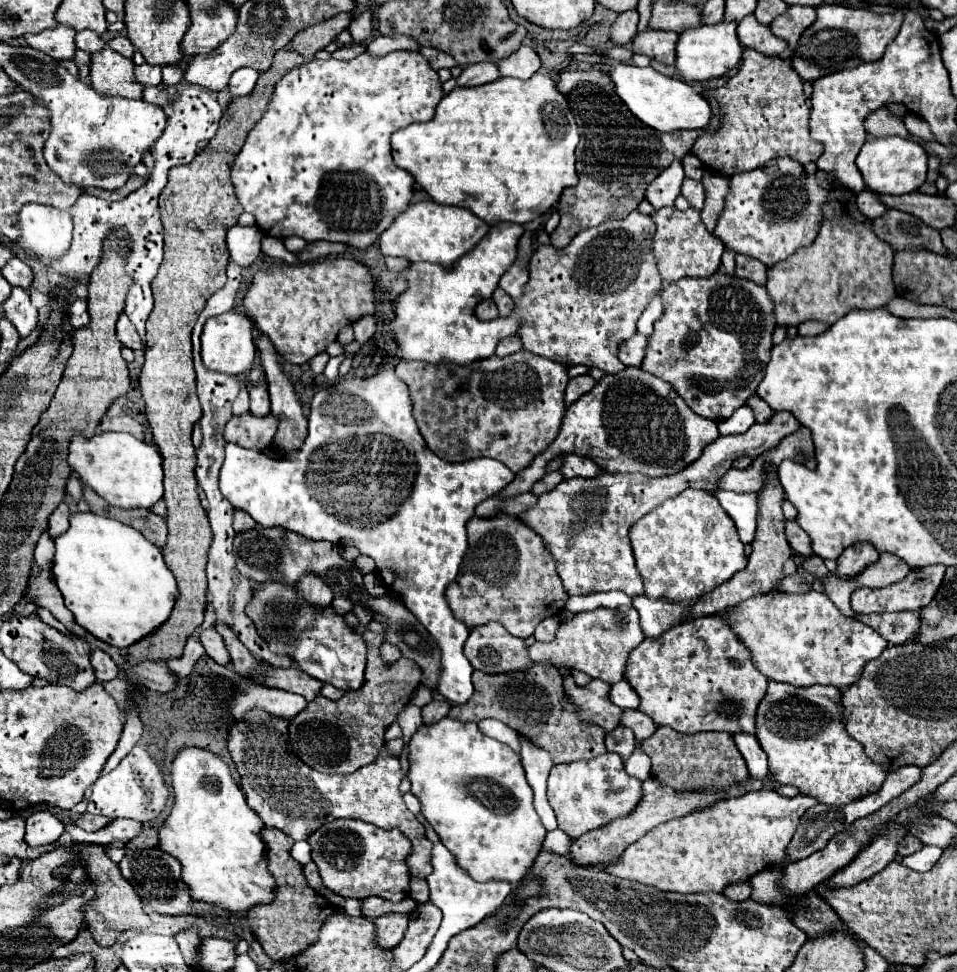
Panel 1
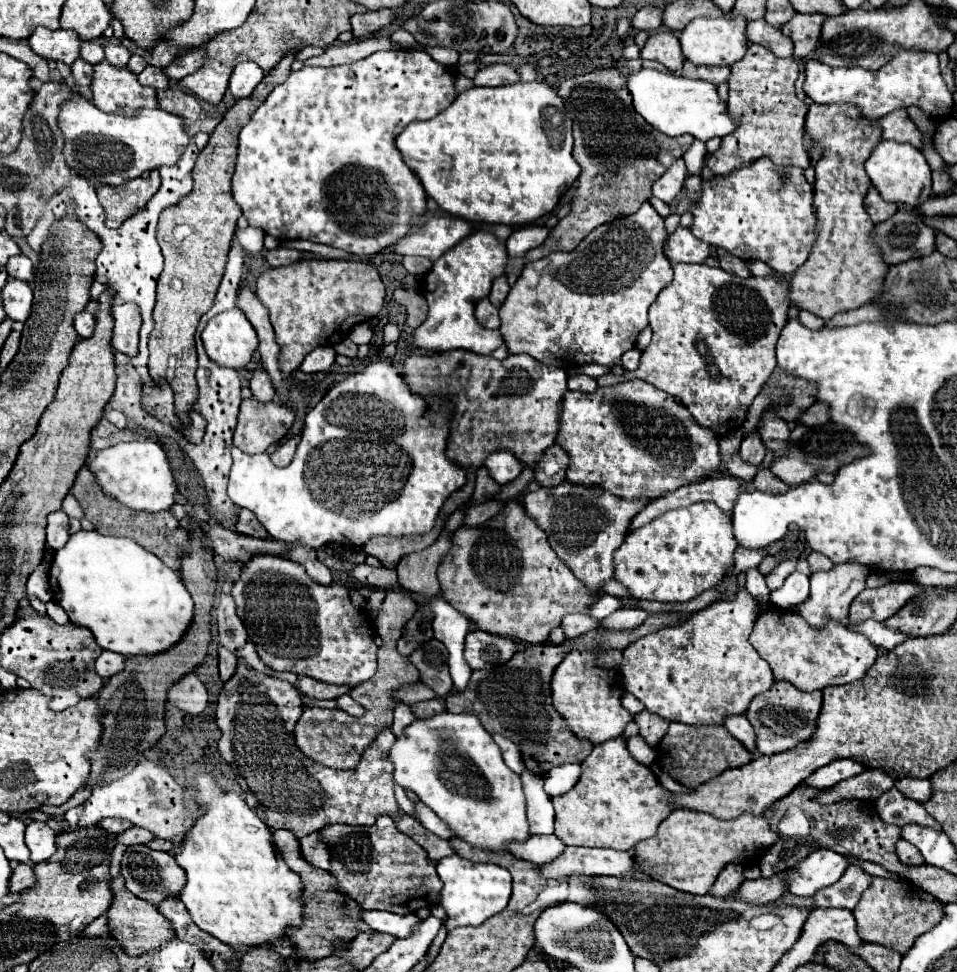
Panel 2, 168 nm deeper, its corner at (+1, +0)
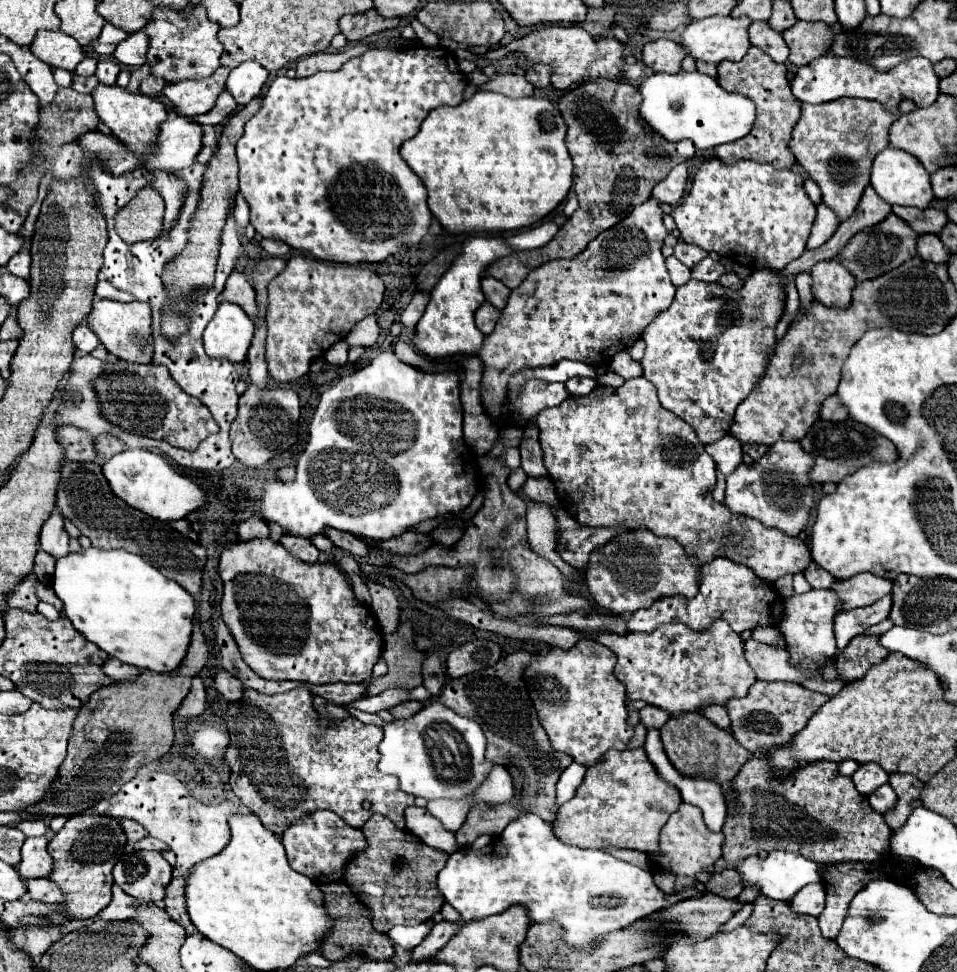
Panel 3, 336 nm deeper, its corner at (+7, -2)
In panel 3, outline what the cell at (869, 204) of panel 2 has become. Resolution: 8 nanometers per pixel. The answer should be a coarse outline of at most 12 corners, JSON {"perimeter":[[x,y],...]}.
{"perimeter":[[892,206],[856,212],[782,274],[690,280],[642,334],[644,378],[702,444],[726,436],[776,346],[784,280]]}

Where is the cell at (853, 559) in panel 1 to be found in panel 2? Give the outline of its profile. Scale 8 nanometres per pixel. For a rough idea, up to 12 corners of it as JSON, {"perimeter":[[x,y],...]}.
{"perimeter":[[836,564],[810,576],[808,600],[792,610],[810,626],[840,624],[872,570]]}

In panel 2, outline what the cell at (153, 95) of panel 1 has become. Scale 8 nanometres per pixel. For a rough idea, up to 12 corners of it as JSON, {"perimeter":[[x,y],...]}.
{"perimeter":[[180,88],[158,90],[158,108],[184,120],[200,114],[198,100]]}

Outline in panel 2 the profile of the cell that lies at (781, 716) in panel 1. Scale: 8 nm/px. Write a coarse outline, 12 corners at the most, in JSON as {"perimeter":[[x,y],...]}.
{"perimeter":[[774,682],[746,712],[764,756],[816,732],[822,692]]}

